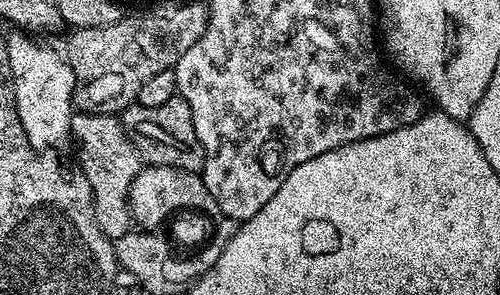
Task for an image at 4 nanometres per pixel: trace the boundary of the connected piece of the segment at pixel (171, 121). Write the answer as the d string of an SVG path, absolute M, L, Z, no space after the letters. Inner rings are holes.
M175 95L160 107L144 107L137 103L122 110L120 120L132 147L146 165L167 165L198 173L202 168L206 152L196 136L196 123L192 123L192 111L184 98Z

